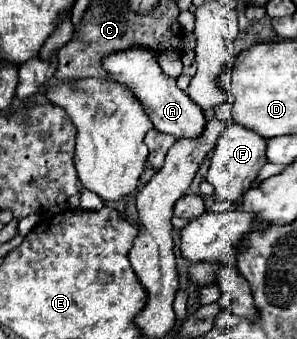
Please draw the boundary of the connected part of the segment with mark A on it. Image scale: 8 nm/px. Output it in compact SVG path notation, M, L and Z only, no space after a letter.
M131 48L131 50L125 50L125 52L111 54L109 60L107 58L103 60L103 66L113 76L115 82L127 84L135 92L135 96L143 102L145 110L149 112L155 130L159 130L163 134L171 134L177 140L201 136L201 132L207 124L205 114L183 90L177 88L173 78L167 78L161 72L161 66L157 64L157 56L153 52L149 52L145 48Z

